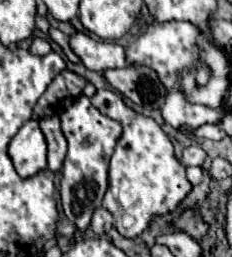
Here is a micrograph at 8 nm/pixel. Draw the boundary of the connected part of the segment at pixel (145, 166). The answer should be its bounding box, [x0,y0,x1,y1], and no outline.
[91,89,191,239]

